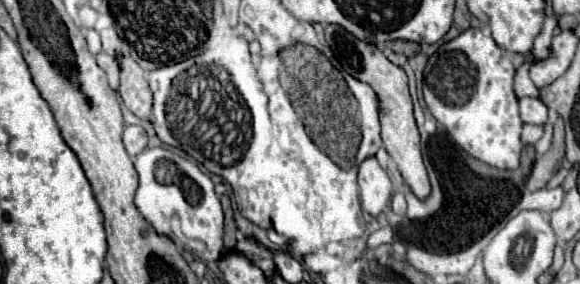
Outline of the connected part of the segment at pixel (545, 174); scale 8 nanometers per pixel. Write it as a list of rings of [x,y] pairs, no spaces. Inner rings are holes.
[[[558,119],[554,123],[554,141],[548,153],[540,155],[534,163],[534,169],[526,181],[526,187],[530,191],[538,191],[544,189],[546,183],[552,179],[552,175],[558,171],[560,163],[564,159],[564,121]]]

